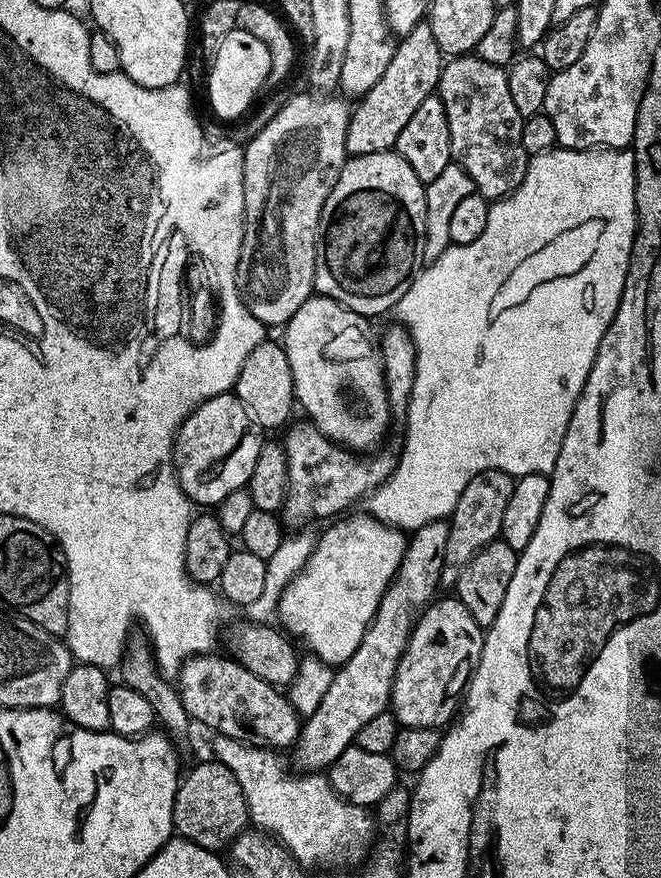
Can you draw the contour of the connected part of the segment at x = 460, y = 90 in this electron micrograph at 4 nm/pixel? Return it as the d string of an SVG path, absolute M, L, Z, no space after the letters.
M475 54L451 57L440 71L438 95L446 106L450 146L455 163L459 164L462 170L466 170L466 174L470 174L476 191L490 202L499 200L501 196L509 196L522 182L530 157L522 146L522 126L525 117L518 114L518 109L514 107L514 102L510 98L507 71L490 62L482 62L482 58Z

